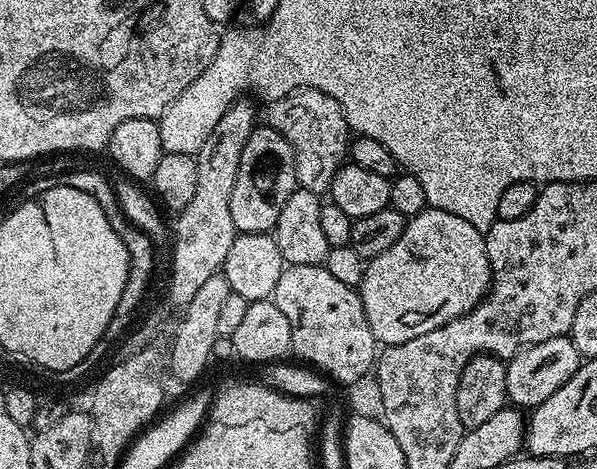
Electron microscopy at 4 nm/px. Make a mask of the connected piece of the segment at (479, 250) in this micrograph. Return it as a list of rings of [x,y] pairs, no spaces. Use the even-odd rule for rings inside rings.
[[[426,208],[406,221],[399,240],[387,252],[379,252],[379,256],[366,261],[359,293],[373,337],[386,347],[415,340],[415,336],[423,336],[444,322],[463,317],[485,297],[490,281],[484,233],[460,216],[451,216],[451,212]]]

